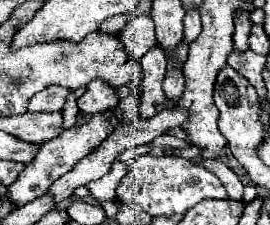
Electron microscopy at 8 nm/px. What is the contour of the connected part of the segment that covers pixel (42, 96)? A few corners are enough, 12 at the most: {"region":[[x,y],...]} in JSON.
{"region":[[50,85],[36,93],[30,113],[60,111],[68,89]]}

